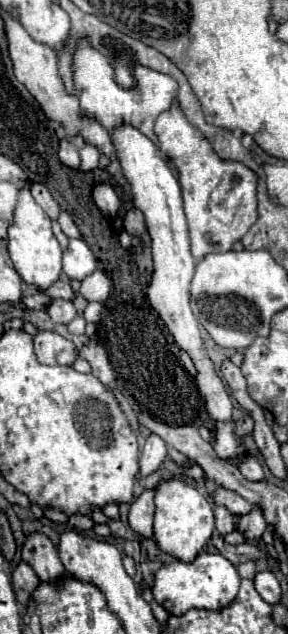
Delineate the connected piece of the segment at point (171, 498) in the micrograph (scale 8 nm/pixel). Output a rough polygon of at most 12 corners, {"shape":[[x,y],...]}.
{"shape":[[159,481],[153,539],[191,563],[215,531],[213,507],[193,483]]}

